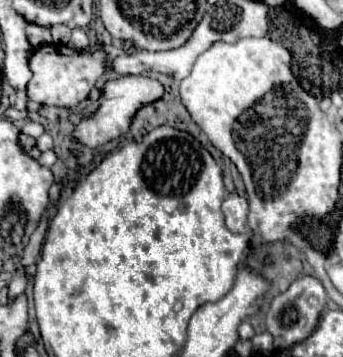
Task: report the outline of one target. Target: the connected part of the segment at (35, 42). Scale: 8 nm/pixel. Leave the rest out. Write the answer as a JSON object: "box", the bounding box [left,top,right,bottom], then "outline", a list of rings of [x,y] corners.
{"box":[26,24,52,48],"outline":[[[28,24],[26,28],[28,28],[28,40],[30,40],[30,44],[32,44],[34,48],[52,42],[52,38],[50,38],[50,28],[36,26],[36,24]]]}

